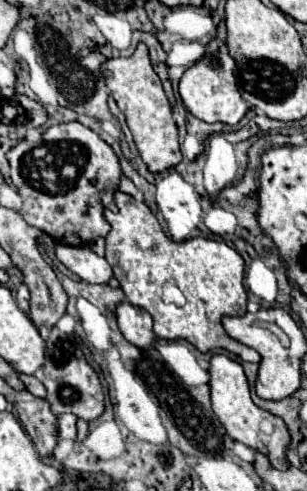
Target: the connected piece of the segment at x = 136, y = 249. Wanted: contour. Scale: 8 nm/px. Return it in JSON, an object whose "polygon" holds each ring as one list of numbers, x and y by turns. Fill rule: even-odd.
{"polygon":[[122,191,114,193,114,203,118,205,118,213,112,213,108,209,104,211,106,221,112,227,110,233,106,235,106,261,110,263,110,267,114,271,114,277,120,281,120,289,124,291,126,301,136,305,136,307,146,309,152,315,154,335,158,339,166,339,166,341,186,339,188,343,192,343,202,353,212,351,212,349,226,349,230,353,238,355,242,361,258,363,260,355,252,347,246,347,246,345,234,341,232,337,228,337,228,333,224,331,224,327,220,323,220,319,224,315,244,315,246,313,246,289,244,289,244,283,242,283,246,265,244,265,244,259,238,255,238,251,228,247,224,241,204,239,204,237,176,243,176,241,166,237,166,233,162,231,156,215,146,207,146,203,136,201,134,197,130,197],[164,283,174,283,184,293,184,297,186,297,184,307,168,305,168,299,164,297,164,293,160,293]]}

